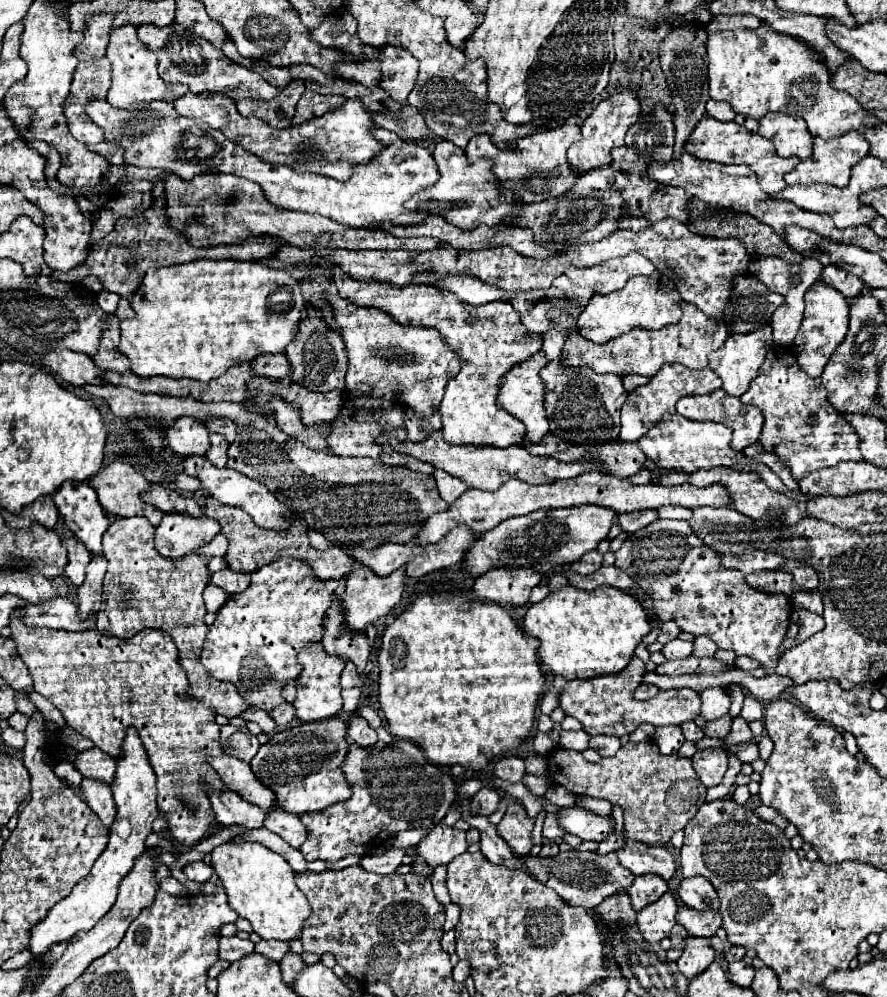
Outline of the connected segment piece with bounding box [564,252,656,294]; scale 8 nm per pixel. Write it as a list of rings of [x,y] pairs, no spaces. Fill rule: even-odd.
[[[630,252],[628,256],[610,258],[592,268],[568,266],[564,274],[578,286],[588,286],[598,294],[606,294],[622,288],[632,276],[652,276],[654,272],[656,266],[648,258]]]

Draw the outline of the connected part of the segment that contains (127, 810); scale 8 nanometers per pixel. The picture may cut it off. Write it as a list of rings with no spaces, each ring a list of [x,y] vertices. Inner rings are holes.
[[[134,728],[128,730],[122,752],[124,752],[124,758],[120,758],[116,762],[116,776],[112,782],[112,794],[114,794],[118,814],[110,828],[108,846],[102,852],[102,856],[96,860],[90,874],[86,878],[82,878],[82,882],[78,882],[78,886],[74,886],[74,890],[48,912],[46,920],[38,922],[32,928],[30,946],[28,946],[32,956],[44,954],[46,950],[50,950],[52,944],[64,942],[82,930],[92,930],[102,920],[102,916],[114,906],[120,880],[132,870],[134,860],[138,856],[142,856],[146,850],[144,842],[146,842],[148,834],[152,832],[154,818],[158,816],[156,774],[148,762],[148,754]]]

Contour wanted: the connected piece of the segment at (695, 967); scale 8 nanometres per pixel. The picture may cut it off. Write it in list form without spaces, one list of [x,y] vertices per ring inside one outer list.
[[[690,936],[690,938],[686,938],[686,948],[676,964],[678,964],[678,970],[688,980],[692,980],[702,970],[706,970],[712,962],[714,962],[714,950],[710,948],[710,940]]]

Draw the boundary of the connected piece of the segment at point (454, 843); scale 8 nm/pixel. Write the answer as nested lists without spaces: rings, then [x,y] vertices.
[[[436,826],[430,830],[420,844],[416,844],[416,856],[426,860],[430,866],[446,866],[458,854],[466,852],[466,832],[450,826]]]

